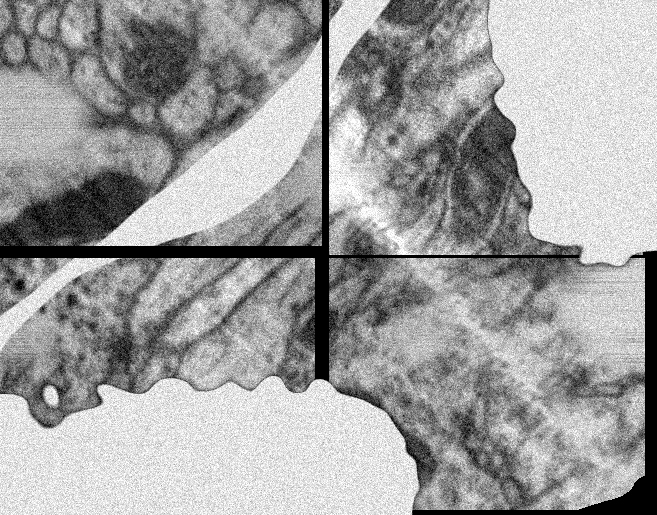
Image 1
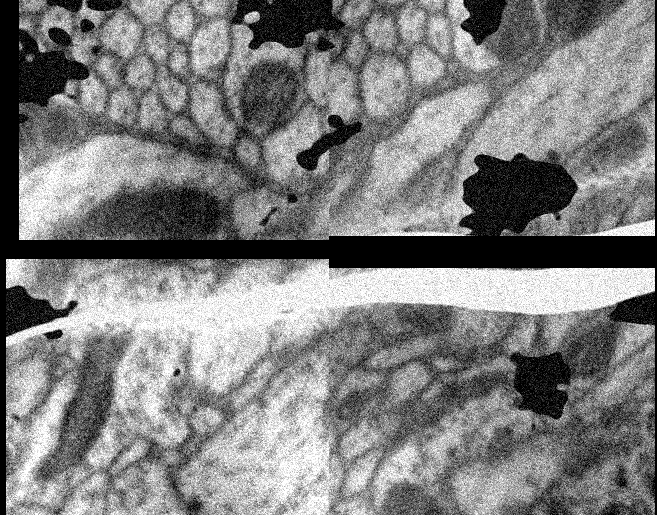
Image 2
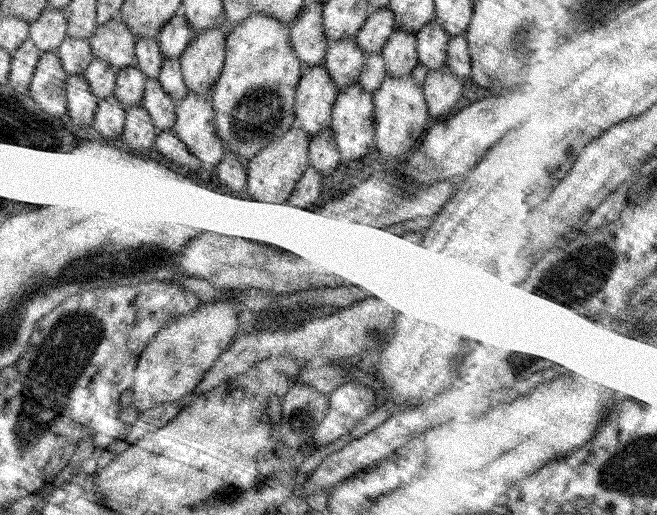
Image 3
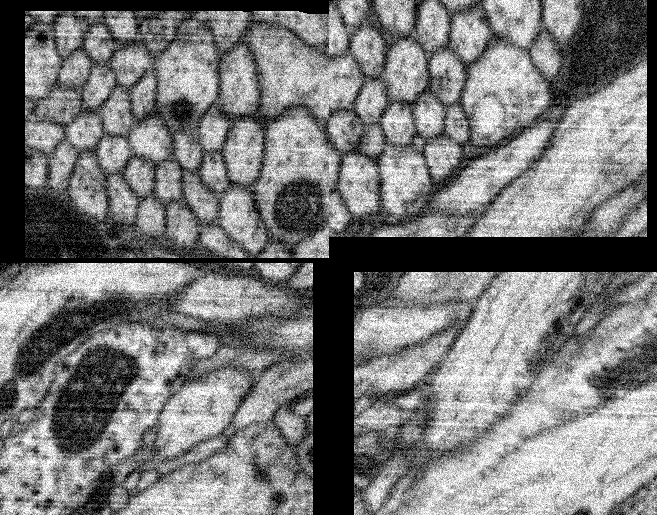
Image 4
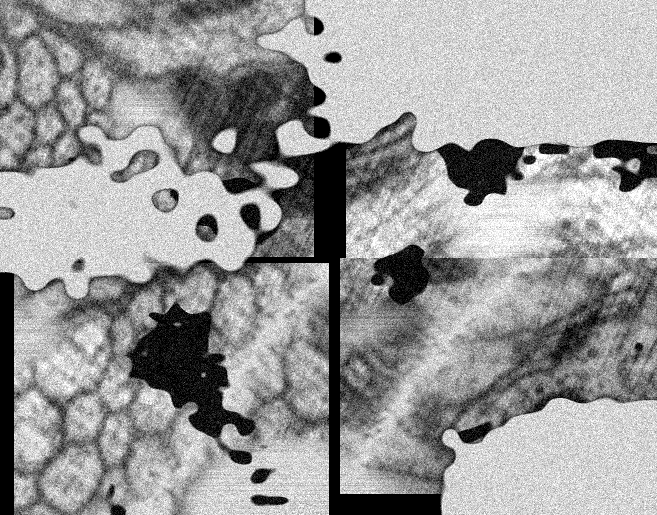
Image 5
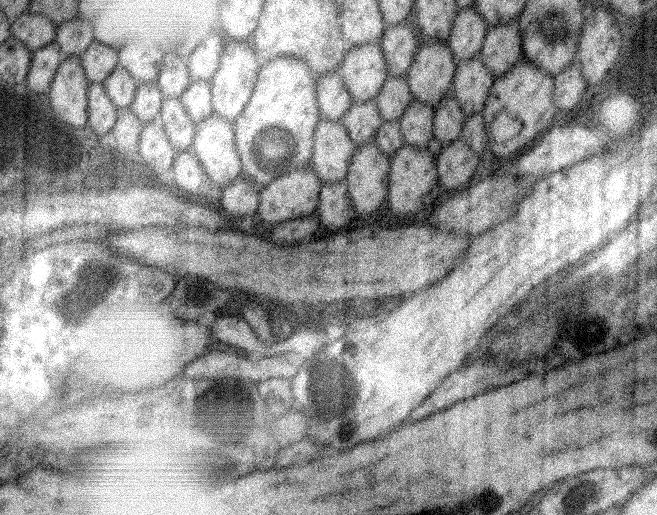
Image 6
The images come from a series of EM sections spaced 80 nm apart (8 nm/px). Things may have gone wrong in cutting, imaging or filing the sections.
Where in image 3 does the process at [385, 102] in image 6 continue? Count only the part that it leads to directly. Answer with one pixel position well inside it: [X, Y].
[379, 25]

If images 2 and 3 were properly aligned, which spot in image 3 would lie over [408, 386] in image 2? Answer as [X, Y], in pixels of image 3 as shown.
[363, 411]

